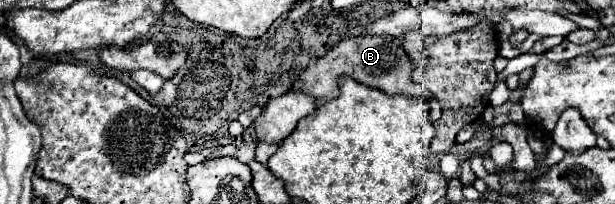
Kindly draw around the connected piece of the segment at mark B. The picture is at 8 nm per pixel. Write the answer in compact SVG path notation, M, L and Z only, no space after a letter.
M357 36L349 40L341 40L337 46L333 46L323 58L313 60L309 68L301 74L301 90L309 92L321 102L327 102L335 96L339 96L339 78L351 76L353 80L383 90L389 96L395 94L411 94L411 82L413 82L413 64L407 56L407 52L401 46L399 38L391 36Z

